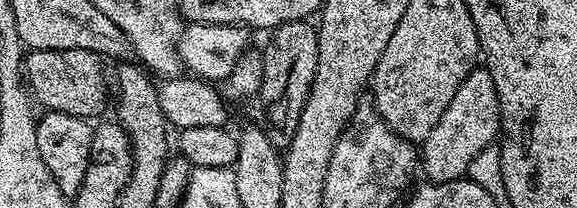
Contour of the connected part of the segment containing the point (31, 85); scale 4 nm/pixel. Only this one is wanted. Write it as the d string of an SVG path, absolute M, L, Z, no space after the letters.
M87 49L30 50L23 64L23 79L38 104L45 111L62 111L89 119L97 115L107 103L107 75L101 68L103 59Z

